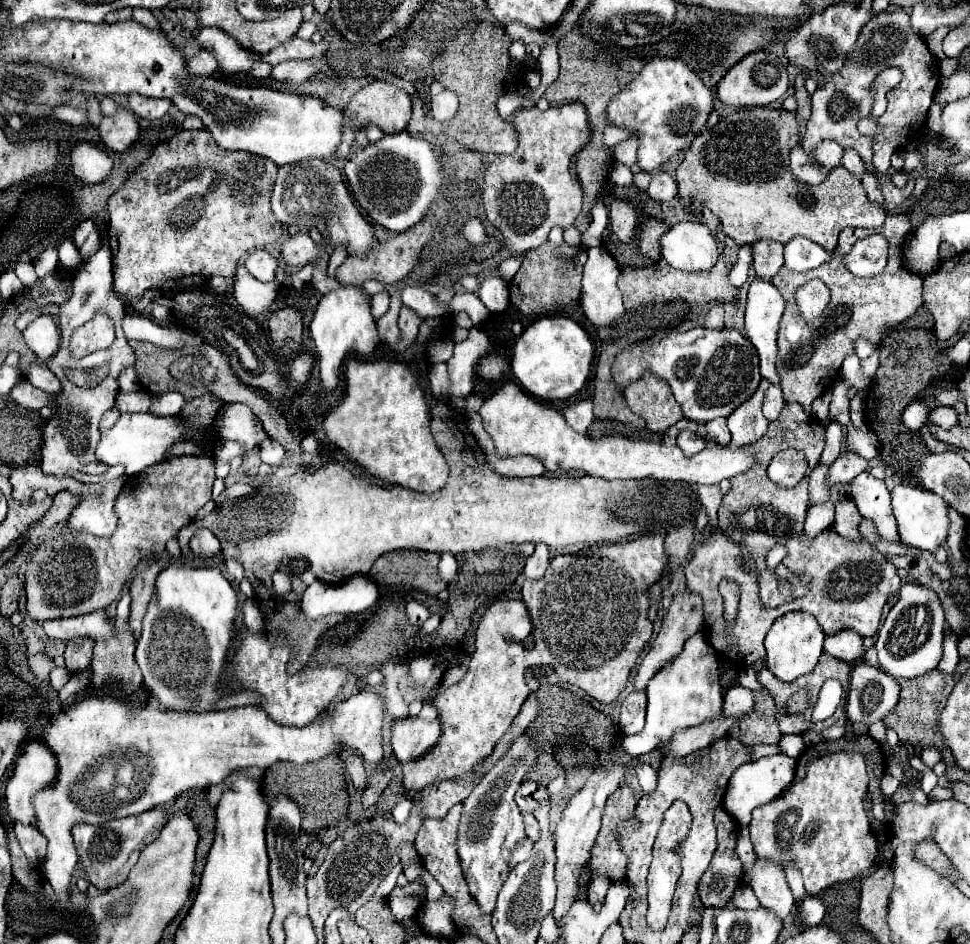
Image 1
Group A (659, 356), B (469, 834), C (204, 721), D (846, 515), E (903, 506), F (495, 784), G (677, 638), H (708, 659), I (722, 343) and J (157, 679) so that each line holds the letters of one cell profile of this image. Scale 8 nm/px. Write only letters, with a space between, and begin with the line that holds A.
A I
B F
C
D
E
G
H
J

